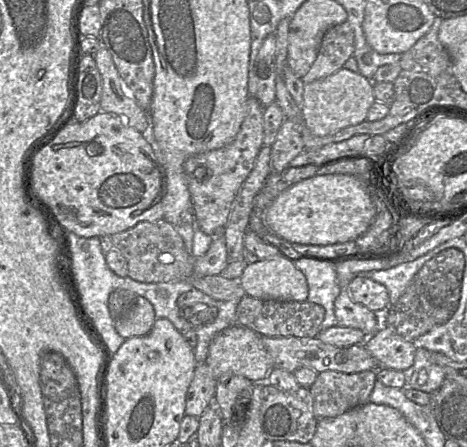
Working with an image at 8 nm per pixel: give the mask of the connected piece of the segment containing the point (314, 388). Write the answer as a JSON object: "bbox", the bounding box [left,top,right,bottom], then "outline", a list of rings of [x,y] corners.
{"bbox":[309,371,376,421],"outline":[[[376,371],[318,373],[309,387],[315,417],[318,421],[338,417],[369,402],[376,380]]]}

